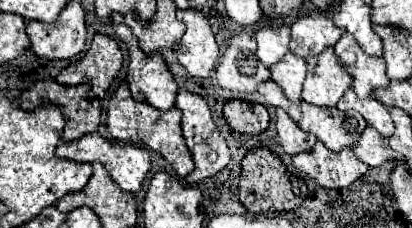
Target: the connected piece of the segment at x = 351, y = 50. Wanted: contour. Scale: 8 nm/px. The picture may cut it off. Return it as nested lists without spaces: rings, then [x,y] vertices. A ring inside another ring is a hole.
[[[345,33],[335,43],[333,49],[335,49],[339,63],[345,65],[345,69],[351,73],[351,79],[353,79],[351,87],[359,99],[371,97],[375,87],[389,85],[389,77],[385,75],[383,57],[373,57],[365,53],[351,33]]]

